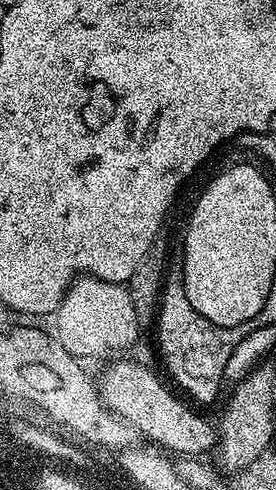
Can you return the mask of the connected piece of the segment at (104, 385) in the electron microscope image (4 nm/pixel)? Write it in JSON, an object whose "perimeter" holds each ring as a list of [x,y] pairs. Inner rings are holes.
{"perimeter":[[[116,362],[104,374],[104,379],[99,379],[98,389],[100,397],[104,400],[104,405],[117,415],[122,422],[128,422],[136,429],[137,435],[141,439],[149,438],[153,447],[164,452],[171,452],[176,456],[204,456],[204,453],[211,451],[215,447],[218,437],[218,430],[212,426],[200,414],[195,414],[189,403],[183,397],[175,398],[166,387],[160,383],[160,378],[152,370],[147,370],[144,366],[139,366],[136,362]]]}

